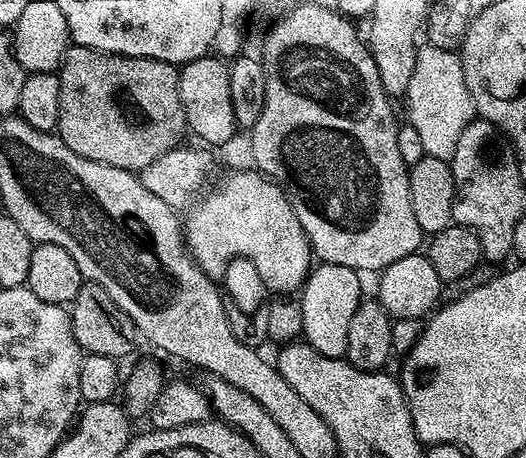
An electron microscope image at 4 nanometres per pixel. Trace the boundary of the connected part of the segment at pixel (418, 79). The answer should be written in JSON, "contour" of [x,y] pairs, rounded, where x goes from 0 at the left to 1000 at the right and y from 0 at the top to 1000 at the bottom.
{"contour":[[[812,92],[797,100],[791,116],[791,153],[783,159],[783,177],[768,210],[776,264],[798,297],[812,338],[857,349],[867,334],[867,308],[875,308],[875,290],[905,255],[897,203],[890,194],[890,177],[882,177],[882,142],[871,111],[837,107]]]}

